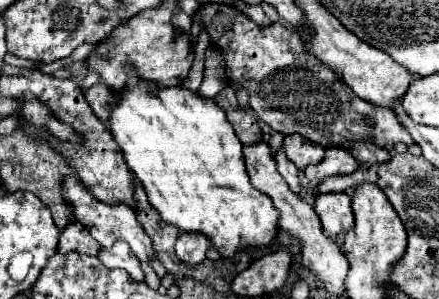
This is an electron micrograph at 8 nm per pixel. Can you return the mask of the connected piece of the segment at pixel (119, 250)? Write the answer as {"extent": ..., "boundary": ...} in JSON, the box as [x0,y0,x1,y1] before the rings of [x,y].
{"extent":[99,241,145,283],"boundary":[[[117,241],[109,249],[101,249],[99,259],[109,269],[125,269],[129,273],[129,281],[133,283],[145,283],[145,275],[141,271],[139,259],[133,255],[129,245],[125,241]]]}

